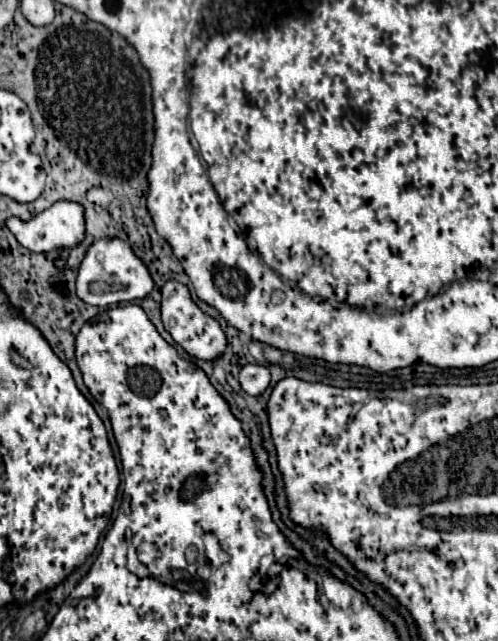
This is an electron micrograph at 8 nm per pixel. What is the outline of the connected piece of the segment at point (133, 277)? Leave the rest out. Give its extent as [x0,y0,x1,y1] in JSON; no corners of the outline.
[77,237,153,305]

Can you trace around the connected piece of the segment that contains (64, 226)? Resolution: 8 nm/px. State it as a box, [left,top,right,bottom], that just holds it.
[5,201,85,253]

